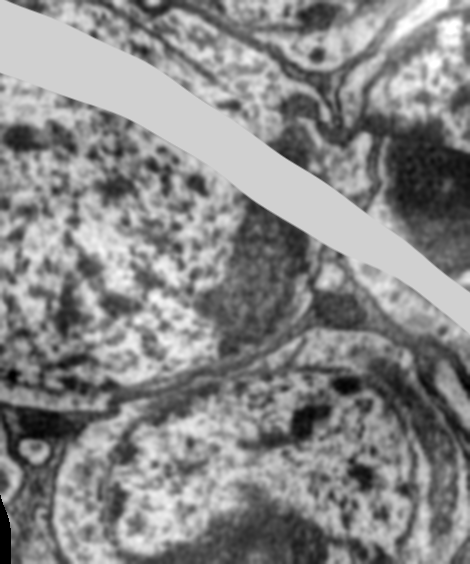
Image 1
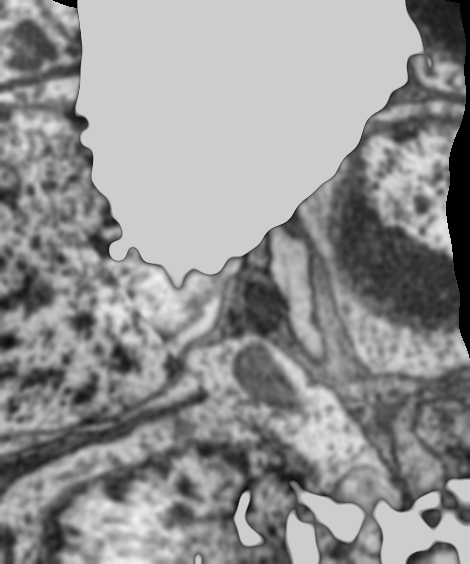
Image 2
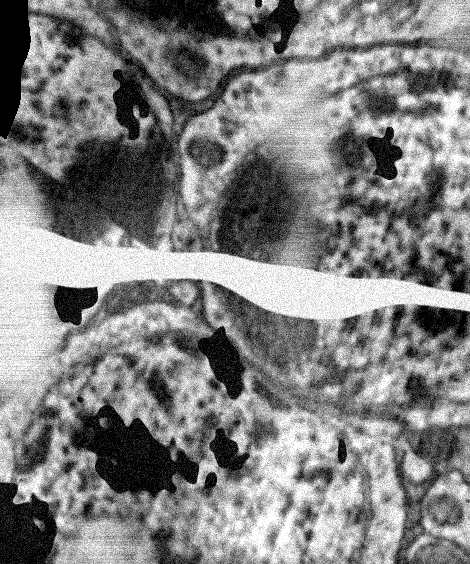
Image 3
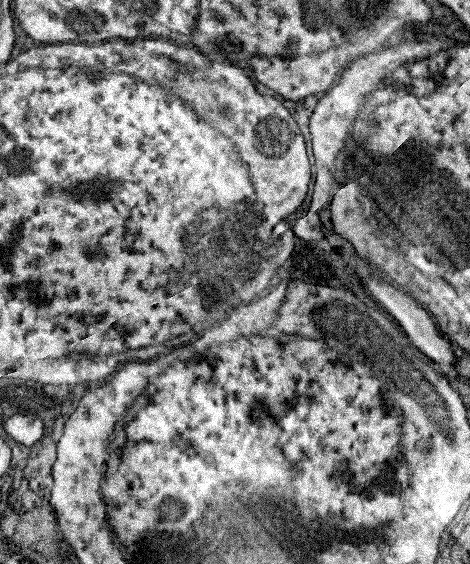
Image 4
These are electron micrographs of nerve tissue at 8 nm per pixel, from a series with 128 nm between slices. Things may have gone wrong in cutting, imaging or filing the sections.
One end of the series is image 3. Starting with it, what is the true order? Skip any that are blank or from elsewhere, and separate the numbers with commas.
3, 1, 4, 2

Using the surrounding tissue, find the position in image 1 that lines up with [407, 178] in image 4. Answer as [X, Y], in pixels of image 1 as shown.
[448, 187]

